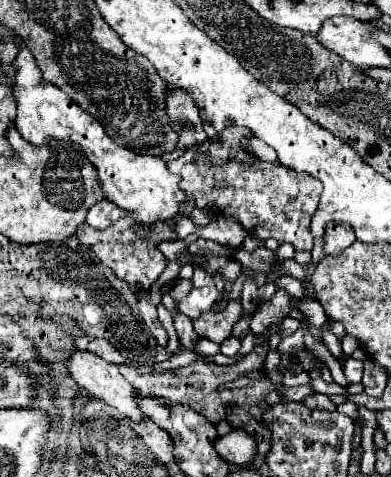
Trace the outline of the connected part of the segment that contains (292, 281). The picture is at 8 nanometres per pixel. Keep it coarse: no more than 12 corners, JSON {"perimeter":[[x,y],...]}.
{"perimeter":[[281,277],[275,281],[295,299],[303,299],[303,283],[295,277]]}

